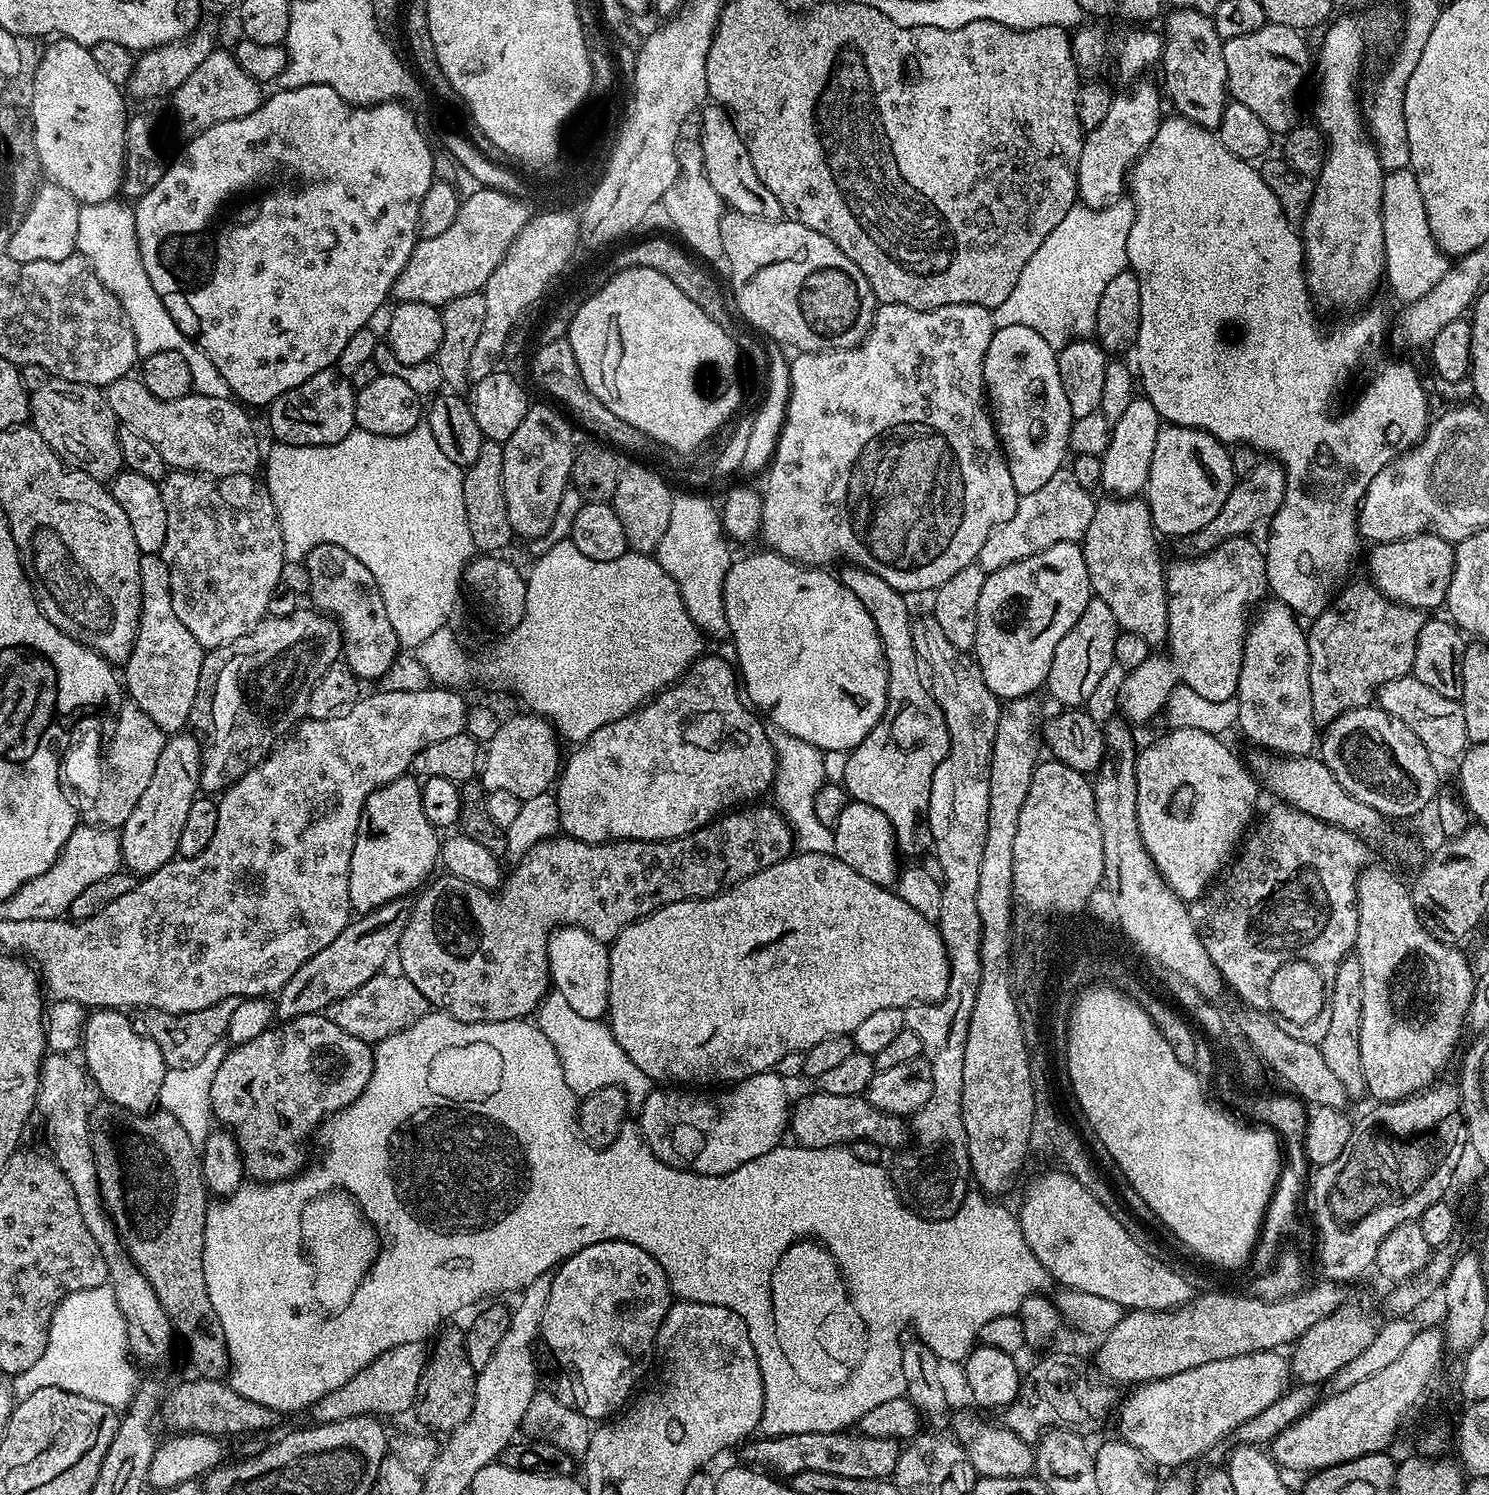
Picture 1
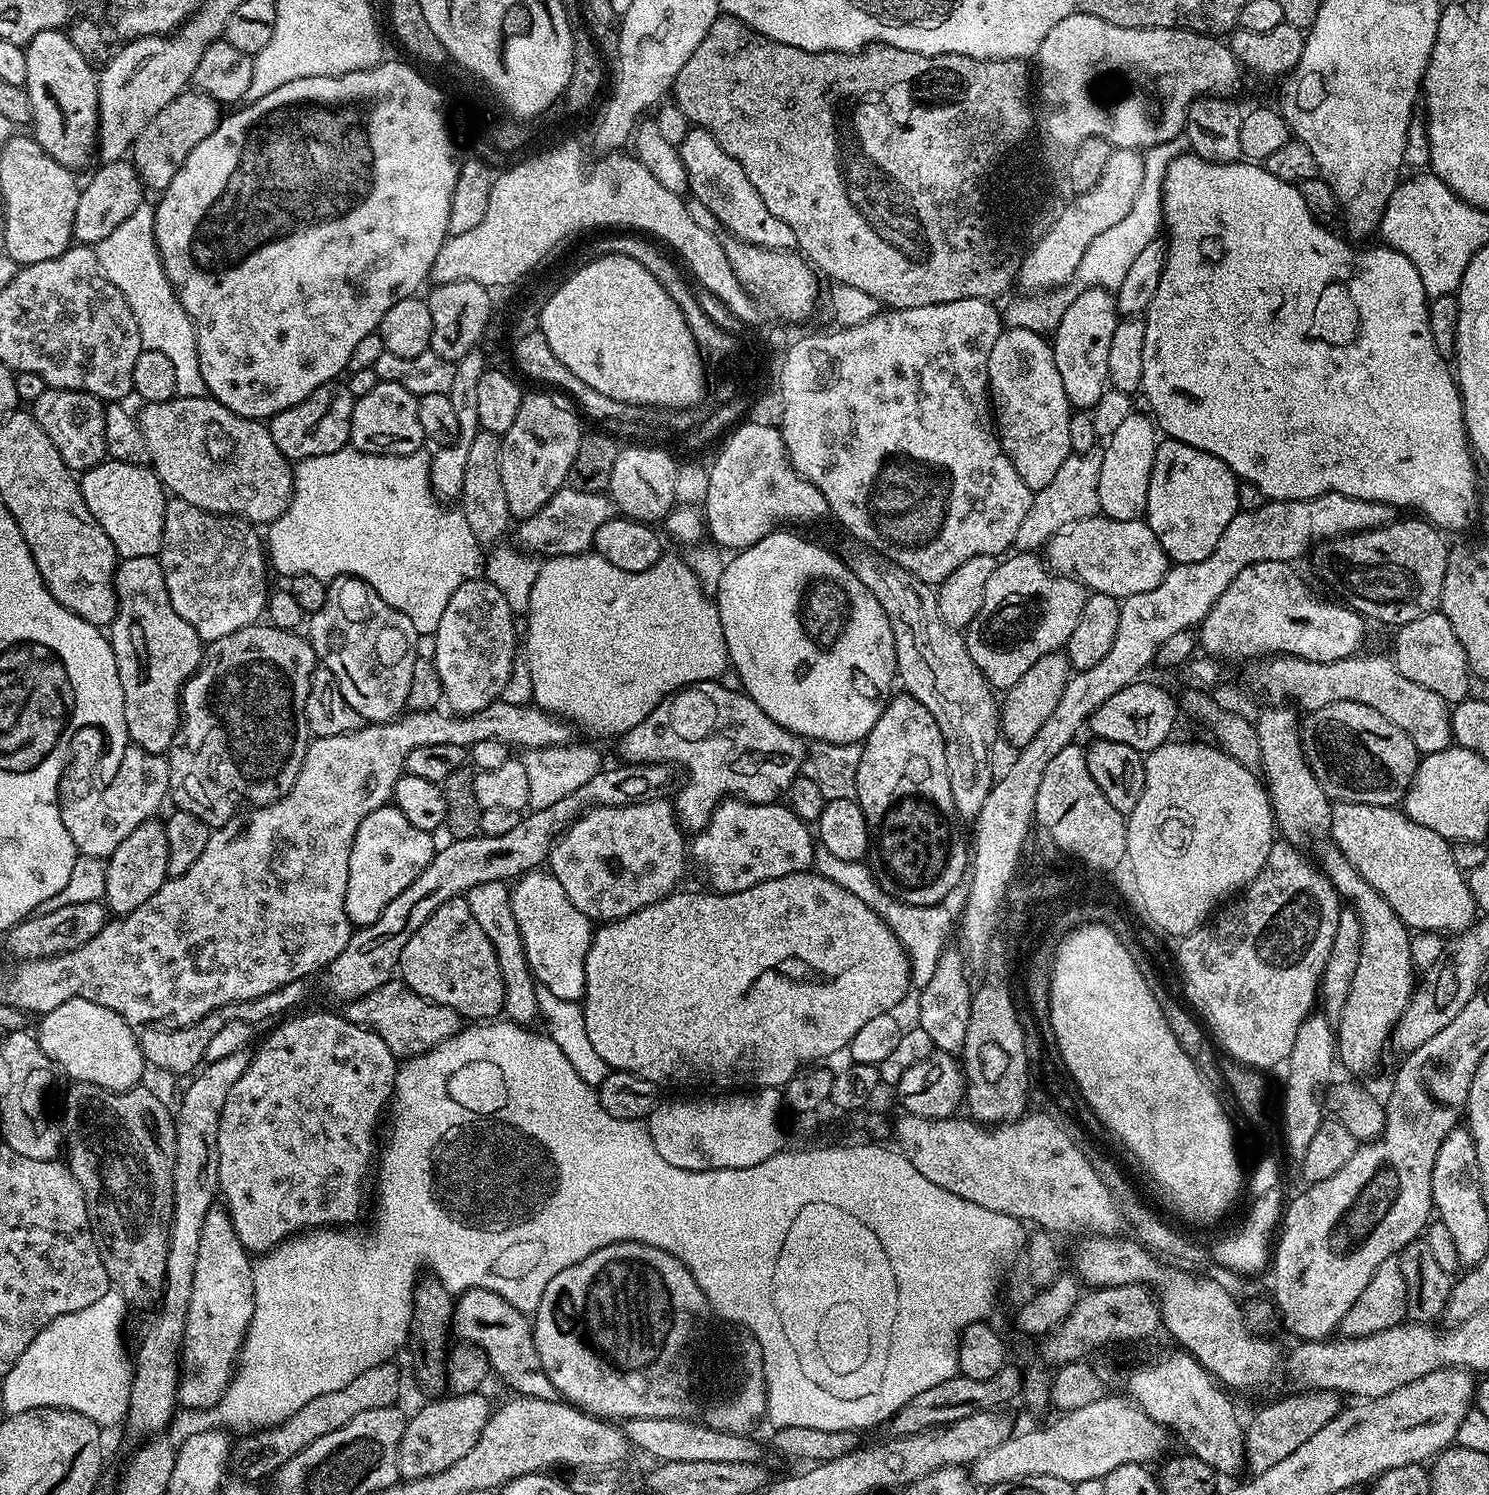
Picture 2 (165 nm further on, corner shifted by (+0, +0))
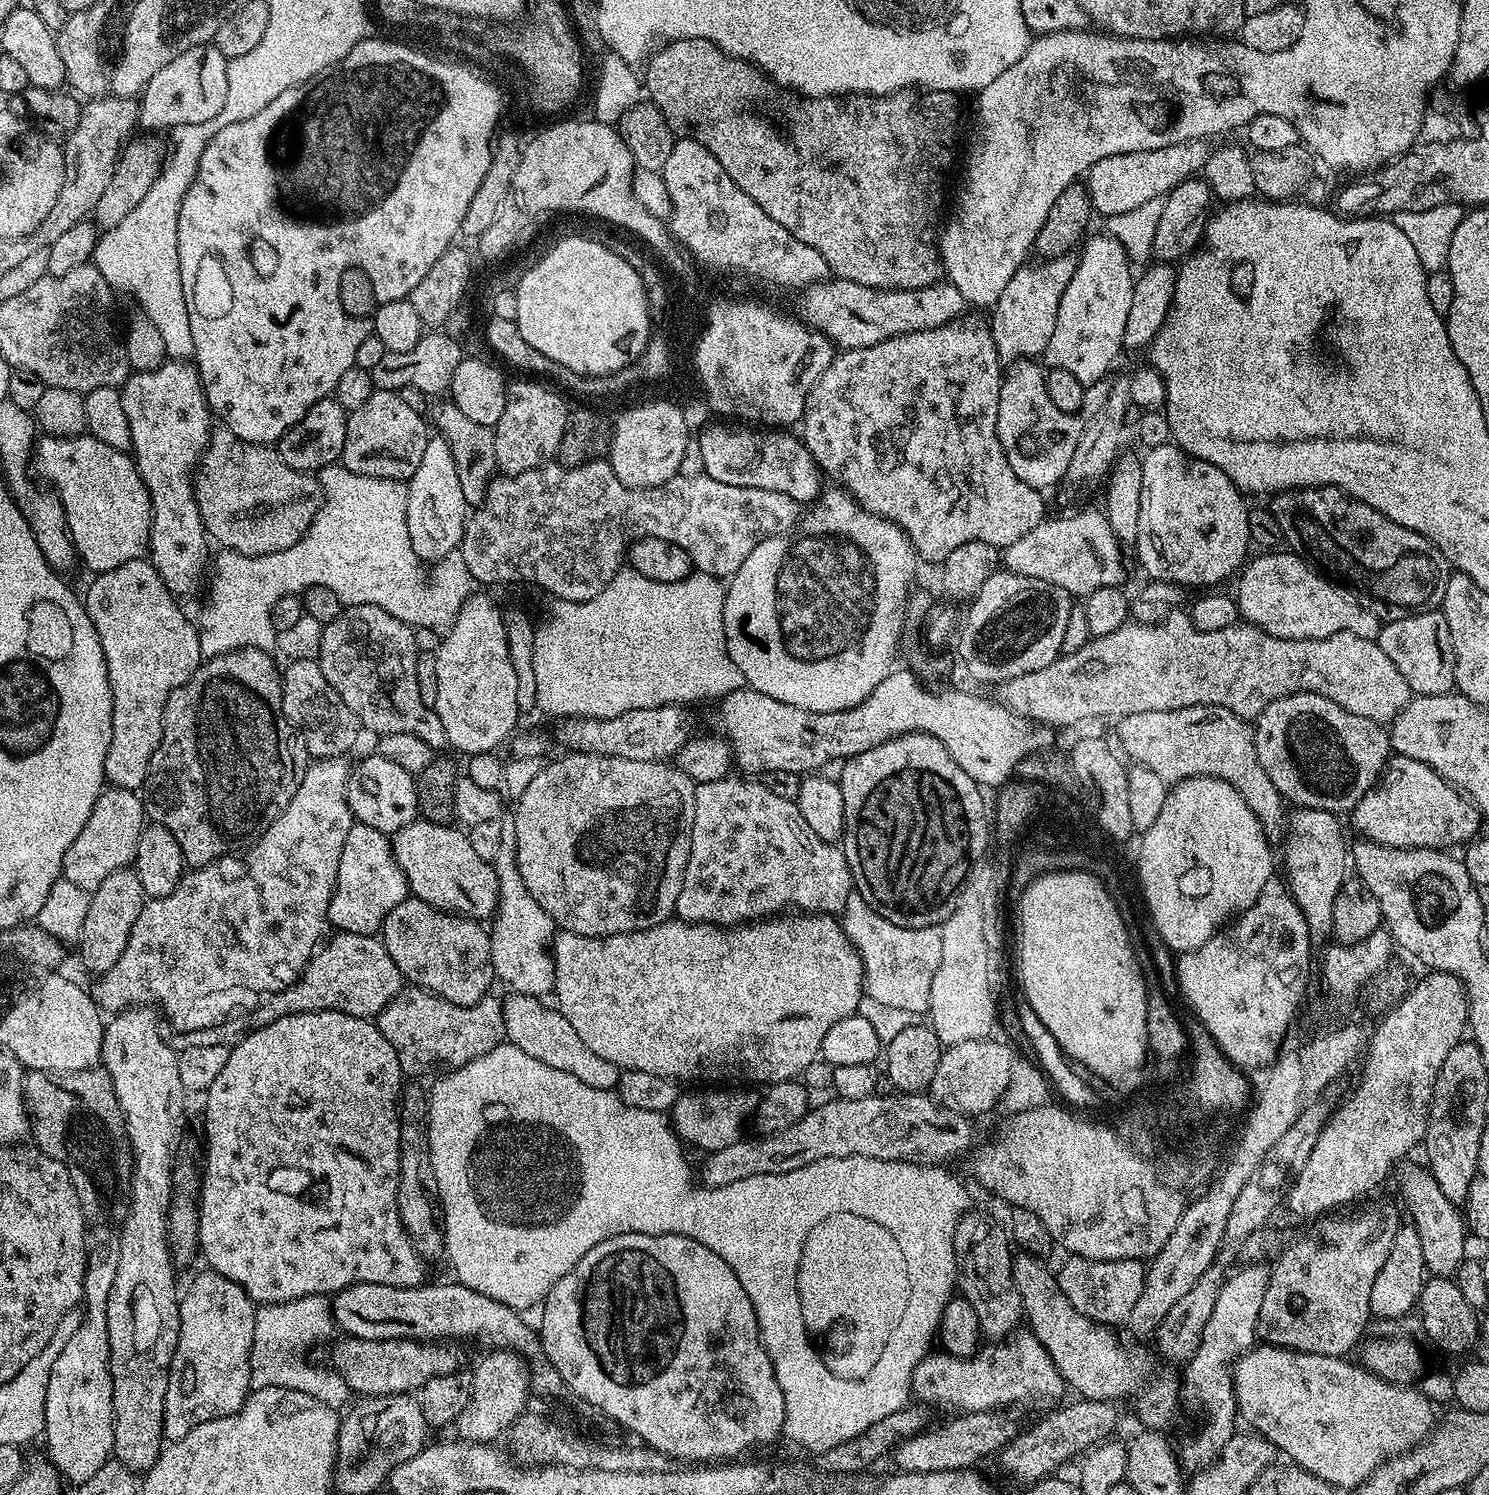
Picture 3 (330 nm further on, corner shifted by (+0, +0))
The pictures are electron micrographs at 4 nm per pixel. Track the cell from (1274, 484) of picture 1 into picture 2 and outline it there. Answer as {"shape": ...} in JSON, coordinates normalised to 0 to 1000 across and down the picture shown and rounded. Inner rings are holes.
{"shape":[[[737,344],[731,348],[725,348],[719,353],[708,357],[702,365],[702,377],[713,385],[721,385],[733,396],[750,400],[775,395],[783,387],[786,375],[775,355],[768,347],[748,348]]]}

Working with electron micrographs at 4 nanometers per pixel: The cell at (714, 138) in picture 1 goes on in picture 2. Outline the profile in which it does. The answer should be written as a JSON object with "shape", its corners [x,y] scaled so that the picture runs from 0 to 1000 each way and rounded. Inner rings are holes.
{"shape":[[[463,85],[461,92],[455,97],[457,105],[461,111],[462,117],[462,125],[464,130],[480,146],[482,146],[484,153],[491,157],[496,161],[500,161],[504,163],[508,163],[512,166],[523,166],[525,167],[532,167],[535,166],[533,154],[525,148],[525,146],[520,146],[514,135],[512,135],[512,130],[506,127],[506,122],[501,119],[501,114],[473,86]]]}

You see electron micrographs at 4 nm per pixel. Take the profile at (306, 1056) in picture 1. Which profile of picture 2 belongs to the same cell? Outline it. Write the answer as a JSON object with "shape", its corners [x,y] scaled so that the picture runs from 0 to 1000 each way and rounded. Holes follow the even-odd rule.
{"shape":[[[207,677],[205,680],[199,680],[197,682],[191,682],[175,698],[175,702],[169,704],[165,716],[160,724],[157,724],[152,740],[149,740],[149,745],[146,751],[146,793],[147,799],[153,813],[156,816],[157,823],[163,831],[163,833],[168,839],[177,839],[183,837],[185,833],[195,827],[205,823],[218,820],[236,820],[242,813],[242,807],[244,805],[244,788],[250,781],[250,773],[253,773],[253,754],[255,752],[255,746],[259,746],[262,736],[266,730],[266,716],[267,707],[248,689],[243,686],[238,686],[230,678],[226,680],[223,677]]]}

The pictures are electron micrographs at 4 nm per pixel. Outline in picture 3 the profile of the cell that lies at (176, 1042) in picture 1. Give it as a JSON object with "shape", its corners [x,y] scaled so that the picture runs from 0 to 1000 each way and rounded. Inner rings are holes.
{"shape":[[[226,623],[225,625],[220,629],[220,634],[219,631],[212,637],[199,656],[192,662],[185,664],[171,674],[156,679],[149,685],[127,690],[116,690],[116,693],[112,694],[113,698],[119,702],[128,700],[158,700],[171,689],[181,686],[181,684],[187,684],[187,681],[214,676],[227,676],[230,678],[245,681],[255,680],[273,658],[267,646],[265,646],[265,641],[262,641],[255,625],[246,626],[229,623]]]}

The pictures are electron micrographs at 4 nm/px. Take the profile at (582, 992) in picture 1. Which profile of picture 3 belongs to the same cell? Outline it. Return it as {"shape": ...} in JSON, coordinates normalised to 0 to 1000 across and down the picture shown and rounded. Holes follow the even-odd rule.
{"shape":[[[337,551],[337,567],[334,569],[332,580],[336,591],[336,602],[329,618],[329,638],[332,655],[342,658],[344,660],[342,662],[350,666],[367,667],[367,664],[369,666],[372,662],[369,632],[374,625],[375,619],[367,609],[364,609],[364,606],[361,606],[361,603],[359,603],[359,601],[356,601],[356,595],[353,595],[353,590],[351,590],[348,585],[346,551]]]}

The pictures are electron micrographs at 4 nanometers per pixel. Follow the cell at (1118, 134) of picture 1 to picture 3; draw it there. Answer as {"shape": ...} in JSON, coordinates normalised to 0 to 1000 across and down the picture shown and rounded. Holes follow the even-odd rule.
{"shape":[[[720,170],[702,174],[696,176],[696,179],[685,179],[681,186],[676,189],[676,194],[673,194],[665,209],[668,231],[675,244],[679,245],[683,241],[700,239],[705,223],[708,223],[708,215],[711,215],[713,197],[716,197],[716,191],[719,191],[719,186],[721,186],[723,183],[723,175],[723,172]]]}

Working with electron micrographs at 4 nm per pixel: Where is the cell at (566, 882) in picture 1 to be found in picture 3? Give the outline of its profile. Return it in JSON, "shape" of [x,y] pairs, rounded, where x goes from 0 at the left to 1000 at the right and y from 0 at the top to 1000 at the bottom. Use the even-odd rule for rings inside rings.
{"shape":[[[275,599],[259,611],[257,628],[265,646],[275,659],[291,664],[308,673],[318,673],[332,659],[329,623],[322,615],[298,610]]]}

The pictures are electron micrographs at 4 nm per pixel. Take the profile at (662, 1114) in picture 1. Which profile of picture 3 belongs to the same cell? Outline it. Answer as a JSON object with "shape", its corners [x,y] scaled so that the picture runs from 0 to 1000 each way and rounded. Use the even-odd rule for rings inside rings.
{"shape":[[[462,729],[457,730],[457,734],[454,735],[454,738],[453,739],[453,740],[451,740],[451,743],[450,744],[450,751],[451,754],[454,755],[455,760],[457,761],[457,763],[459,763],[460,766],[465,765],[466,767],[471,768],[471,769],[471,771],[473,772],[485,769],[488,767],[490,767],[492,765],[493,765],[493,763],[498,762],[499,757],[497,757],[499,756],[500,751],[502,751],[502,746],[504,749],[504,747],[506,746],[506,744],[507,744],[508,736],[509,735],[508,731],[507,732],[505,731],[507,730],[505,729],[500,729],[500,730],[502,730],[502,730],[462,730]]]}

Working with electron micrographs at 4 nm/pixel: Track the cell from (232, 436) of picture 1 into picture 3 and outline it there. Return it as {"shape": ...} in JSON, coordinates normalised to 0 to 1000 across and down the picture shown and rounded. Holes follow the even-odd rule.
{"shape":[[[152,288],[143,288],[140,292],[140,299],[137,300],[130,316],[130,323],[138,357],[144,363],[146,361],[148,367],[163,372],[178,372],[197,365],[197,363],[203,361],[207,357],[218,334],[215,322],[212,318],[195,314],[185,299],[165,296]]]}

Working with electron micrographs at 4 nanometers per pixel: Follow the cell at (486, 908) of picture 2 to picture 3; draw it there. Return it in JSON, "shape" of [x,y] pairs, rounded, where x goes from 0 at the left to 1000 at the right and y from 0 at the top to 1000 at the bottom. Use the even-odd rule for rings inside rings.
{"shape":[[[341,665],[341,667],[338,667],[337,671],[340,698],[348,700],[348,702],[356,705],[356,708],[361,708],[361,710],[367,710],[367,713],[372,713],[372,716],[380,716],[380,718],[385,718],[388,724],[394,724],[394,726],[399,726],[402,729],[413,728],[417,715],[414,714],[412,710],[407,710],[407,708],[402,708],[402,705],[399,705],[399,702],[396,702],[396,700],[388,694],[385,686],[380,684],[375,674],[362,666],[349,665]]]}

